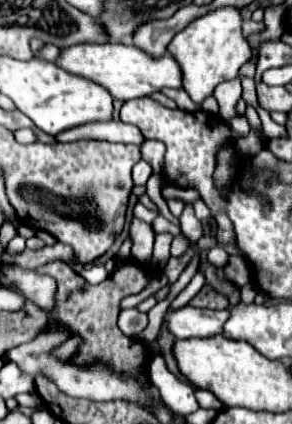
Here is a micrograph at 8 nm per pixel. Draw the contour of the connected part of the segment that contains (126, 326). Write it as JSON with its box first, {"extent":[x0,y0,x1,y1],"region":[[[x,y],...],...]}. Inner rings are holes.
{"extent":[119,308,147,336],"region":[[[135,308],[123,310],[123,312],[119,314],[119,330],[121,330],[123,334],[127,334],[127,336],[139,334],[145,326],[147,326],[147,314],[137,312]]]}

